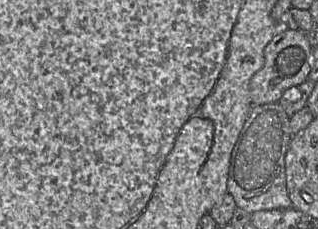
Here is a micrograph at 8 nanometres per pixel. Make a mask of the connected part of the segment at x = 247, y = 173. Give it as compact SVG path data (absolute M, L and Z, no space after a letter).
M279 102L253 105L231 153L227 192L248 213L293 208L286 187L285 155L292 138L290 117Z

